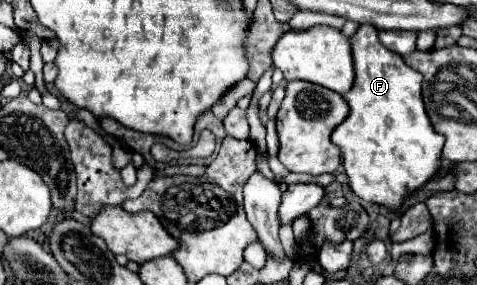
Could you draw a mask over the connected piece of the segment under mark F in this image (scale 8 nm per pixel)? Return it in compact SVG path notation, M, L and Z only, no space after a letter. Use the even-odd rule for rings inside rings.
M368 24L360 26L350 42L356 70L354 86L350 92L344 94L344 100L350 104L350 116L332 132L332 142L342 152L342 162L352 192L364 202L372 202L388 208L390 212L398 212L408 196L412 196L430 178L438 174L442 164L440 158L444 138L432 128L430 118L426 116L420 94L420 82L422 82L420 72L408 68L398 54L392 54L388 48L384 48L378 40L376 28L368 28Z

